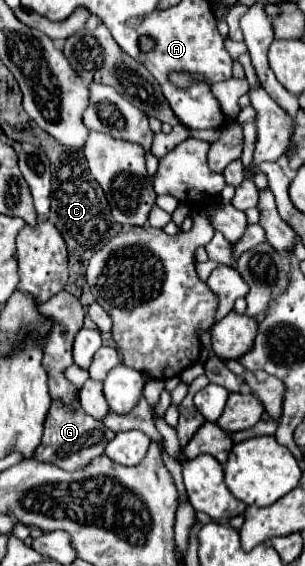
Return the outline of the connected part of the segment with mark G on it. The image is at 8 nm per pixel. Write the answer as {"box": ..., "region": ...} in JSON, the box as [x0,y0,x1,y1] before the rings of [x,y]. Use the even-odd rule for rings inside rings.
{"box":[34,400,114,470],"region":[[[54,400],[48,410],[48,416],[44,422],[44,436],[34,452],[34,458],[40,462],[58,464],[64,470],[78,470],[88,462],[92,462],[96,456],[100,456],[112,438],[114,438],[114,432],[110,432],[100,420],[84,414],[80,404],[66,406]]]}

